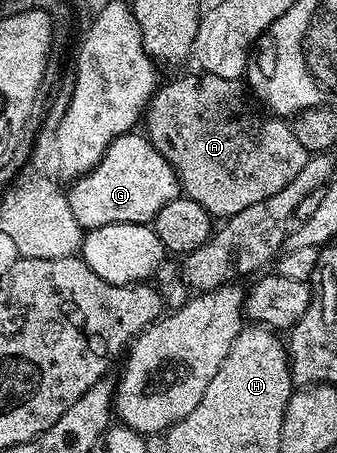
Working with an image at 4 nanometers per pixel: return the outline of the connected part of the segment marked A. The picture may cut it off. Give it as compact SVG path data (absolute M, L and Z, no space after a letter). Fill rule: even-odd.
M200 72L195 75L180 76L177 80L170 81L169 84L161 83L157 87L155 94L152 95L152 101L148 104L146 135L158 150L158 154L162 154L162 158L176 172L176 178L183 195L193 199L194 202L198 202L199 206L204 207L212 218L218 218L218 216L220 216L219 218L227 218L246 210L246 206L254 206L254 202L262 202L262 198L270 198L274 194L278 194L278 190L282 190L287 184L294 182L294 178L298 178L298 170L302 170L302 166L306 166L310 153L302 146L302 142L298 142L298 138L294 138L294 130L287 119L275 114L259 116L256 112L244 112L244 92L246 93L246 88L240 80L223 80L209 72Z

